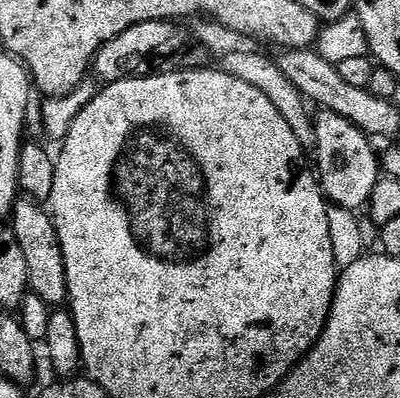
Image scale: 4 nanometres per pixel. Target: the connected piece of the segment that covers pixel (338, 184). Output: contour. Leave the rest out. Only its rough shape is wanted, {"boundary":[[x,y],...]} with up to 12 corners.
{"boundary":[[315,116],[314,167],[324,198],[359,212],[382,159],[358,125]]}

